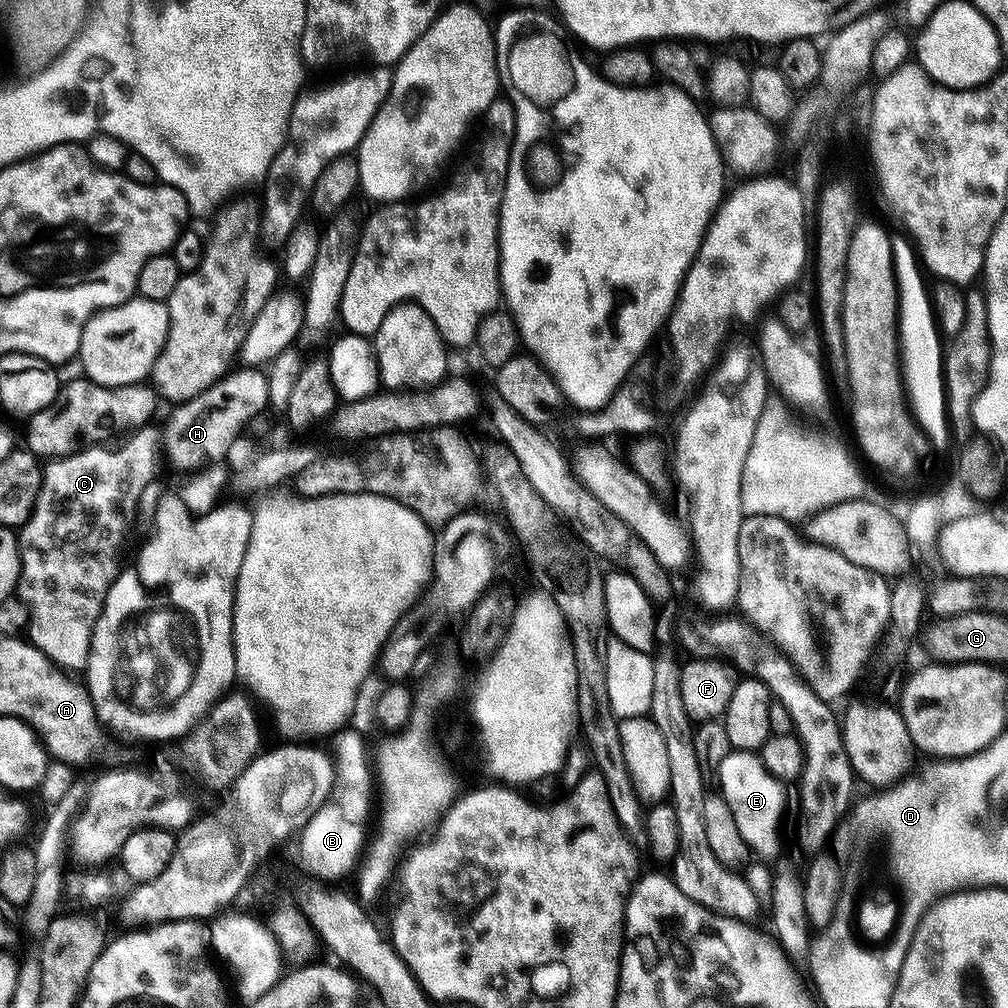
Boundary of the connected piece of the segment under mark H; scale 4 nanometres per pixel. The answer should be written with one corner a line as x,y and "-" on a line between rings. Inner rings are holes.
252,366
241,367
241,372
237,370
229,371
228,375
221,380
211,384
205,392
198,394
192,400
185,400
177,403
176,408
168,416
168,425
162,428
162,448
172,459
172,464
176,468
188,468
195,470
204,467
209,462
220,462
225,459
224,455
228,451
233,451
234,445
239,441
242,433
247,429
250,418
254,414
265,411
268,404
268,380
263,376
263,371

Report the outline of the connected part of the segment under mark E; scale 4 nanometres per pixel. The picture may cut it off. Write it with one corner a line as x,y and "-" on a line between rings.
729,751
722,758
718,775
720,775
719,795
723,796
724,801
730,806
730,814
734,814
734,826
738,826
738,834
742,834
749,849
755,855
757,852
760,856
779,857
782,852
780,851
780,815
784,812
785,785
768,773
766,766
760,761
756,752

